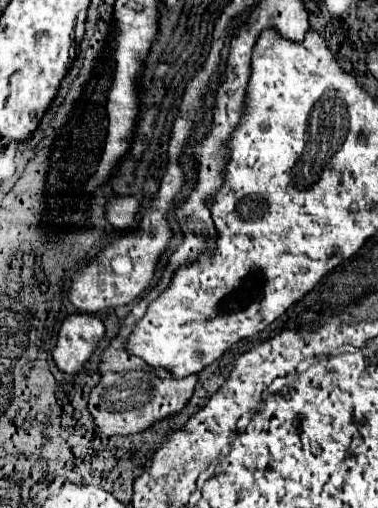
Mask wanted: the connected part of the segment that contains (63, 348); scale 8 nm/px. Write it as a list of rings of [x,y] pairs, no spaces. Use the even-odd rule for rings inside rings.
[[[68,314],[60,324],[58,340],[52,350],[56,366],[66,374],[78,372],[104,338],[104,332],[102,320],[94,314]]]

